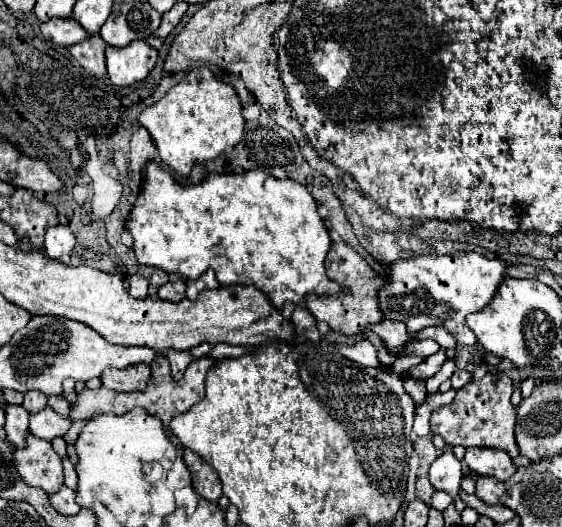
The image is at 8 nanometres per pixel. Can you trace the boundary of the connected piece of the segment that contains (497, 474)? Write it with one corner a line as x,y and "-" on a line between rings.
479,446
467,448
463,460
467,462
471,472
481,474
481,476
491,476
501,482
509,480
517,470
511,456
495,448
479,448

